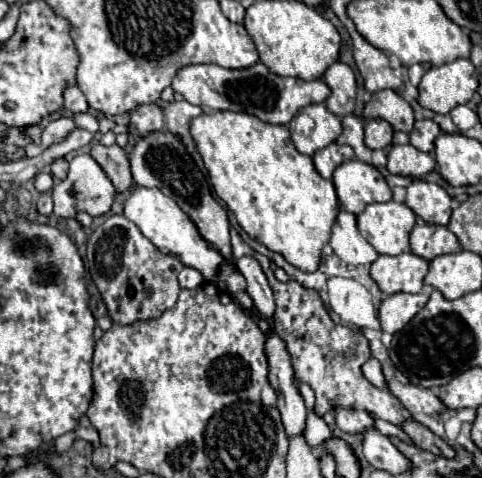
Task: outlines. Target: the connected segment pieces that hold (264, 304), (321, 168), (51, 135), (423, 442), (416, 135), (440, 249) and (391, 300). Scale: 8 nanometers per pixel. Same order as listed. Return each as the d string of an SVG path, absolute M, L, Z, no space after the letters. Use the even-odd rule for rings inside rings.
M242 256L240 260L236 260L236 266L238 266L238 270L244 274L244 278L246 278L246 284L248 284L246 290L248 290L248 294L252 296L258 312L260 312L264 318L272 320L276 304L274 304L272 290L270 290L270 286L268 286L268 280L266 280L266 276L264 276L258 260L252 258L252 256Z
M330 144L322 150L318 150L312 160L314 160L314 166L318 170L318 174L322 178L332 178L332 172L336 166L340 166L342 162L346 160L352 160L354 158L354 150L350 146L340 146L340 144Z
M58 118L54 122L50 122L44 132L42 132L42 148L46 150L48 146L56 144L56 142L62 142L70 132L74 130L74 120L72 118Z
M406 420L400 428L412 438L412 442L418 448L430 450L430 452L434 452L438 456L444 456L444 458L454 458L454 448L448 446L440 436L436 436L434 432L430 432L426 426L418 424L416 420Z
M416 120L414 128L410 132L410 144L422 152L434 150L434 140L440 134L440 126L432 120Z
M416 224L410 232L410 250L424 260L432 260L440 254L458 252L460 244L458 238L446 226Z
M398 292L398 294L384 298L378 308L378 318L380 318L382 330L390 332L390 334L402 330L426 302L428 302L428 296L422 292L420 294Z

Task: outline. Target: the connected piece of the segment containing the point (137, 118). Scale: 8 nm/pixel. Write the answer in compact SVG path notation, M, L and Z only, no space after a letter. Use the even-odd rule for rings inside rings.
M144 104L138 106L130 112L132 118L132 126L140 136L146 136L146 132L160 132L164 130L164 116L162 116L162 108L158 104Z

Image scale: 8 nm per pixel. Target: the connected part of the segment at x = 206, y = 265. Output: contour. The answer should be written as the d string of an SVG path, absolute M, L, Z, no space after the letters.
M136 186L130 190L128 198L124 200L124 216L134 222L140 232L164 254L174 254L182 260L184 266L196 268L202 272L206 282L214 282L216 272L218 272L218 264L222 264L222 256L220 252L216 252L200 234L198 228L194 226L194 222L180 210L180 206L170 200L168 196L164 196L158 188L142 188Z

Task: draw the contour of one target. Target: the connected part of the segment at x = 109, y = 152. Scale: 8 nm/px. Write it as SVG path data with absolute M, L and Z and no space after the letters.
M94 144L90 150L90 156L102 166L102 170L112 180L118 192L124 192L130 188L132 174L130 174L130 162L128 162L126 150L122 150L118 144L114 146Z

